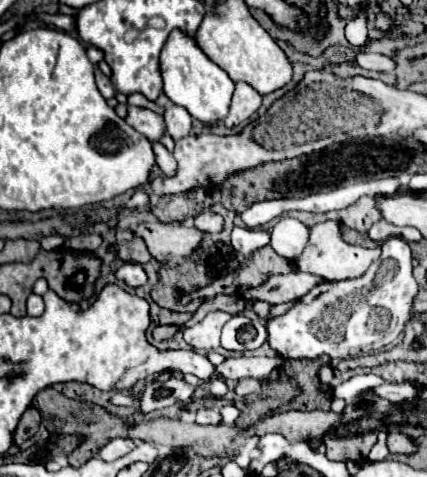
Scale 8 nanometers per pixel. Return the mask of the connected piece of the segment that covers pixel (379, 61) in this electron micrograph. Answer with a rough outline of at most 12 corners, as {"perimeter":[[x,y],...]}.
{"perimeter":[[359,52],[357,64],[367,70],[391,72],[395,62],[383,54]]}

